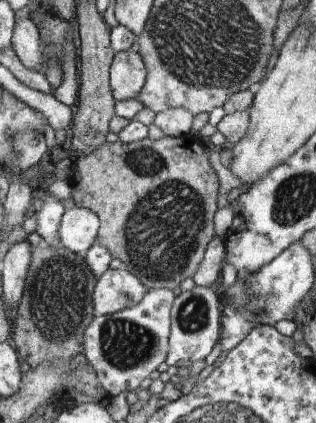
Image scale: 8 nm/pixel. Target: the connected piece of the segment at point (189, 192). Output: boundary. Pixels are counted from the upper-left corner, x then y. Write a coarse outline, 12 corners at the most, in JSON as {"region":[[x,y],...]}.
{"region":[[106,141],[75,204],[148,289],[193,278],[218,176],[200,142]]}

